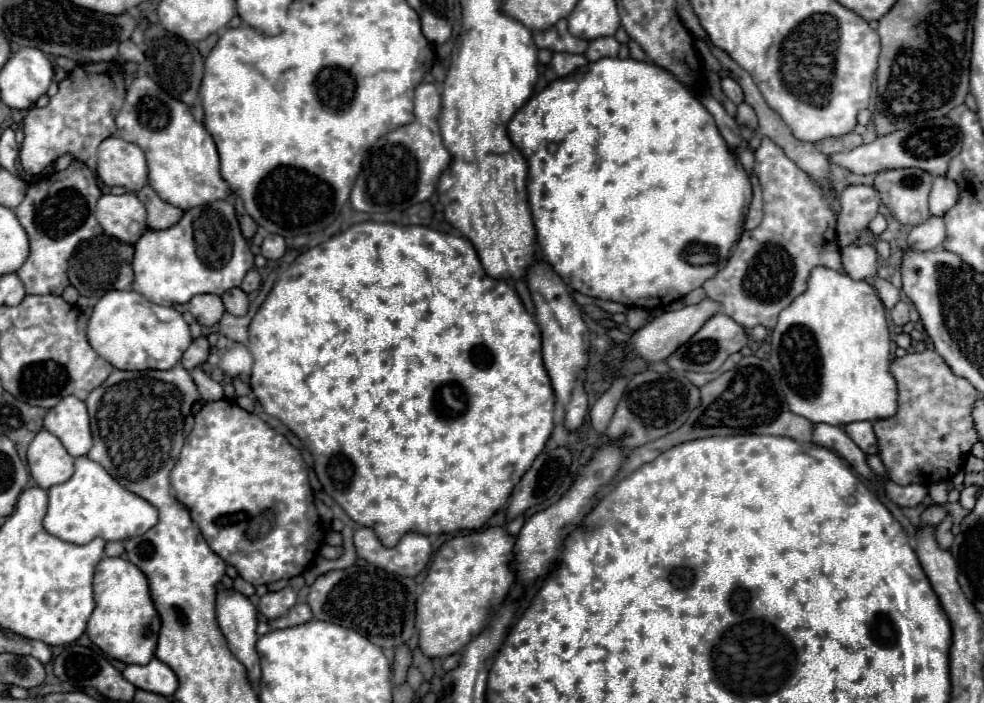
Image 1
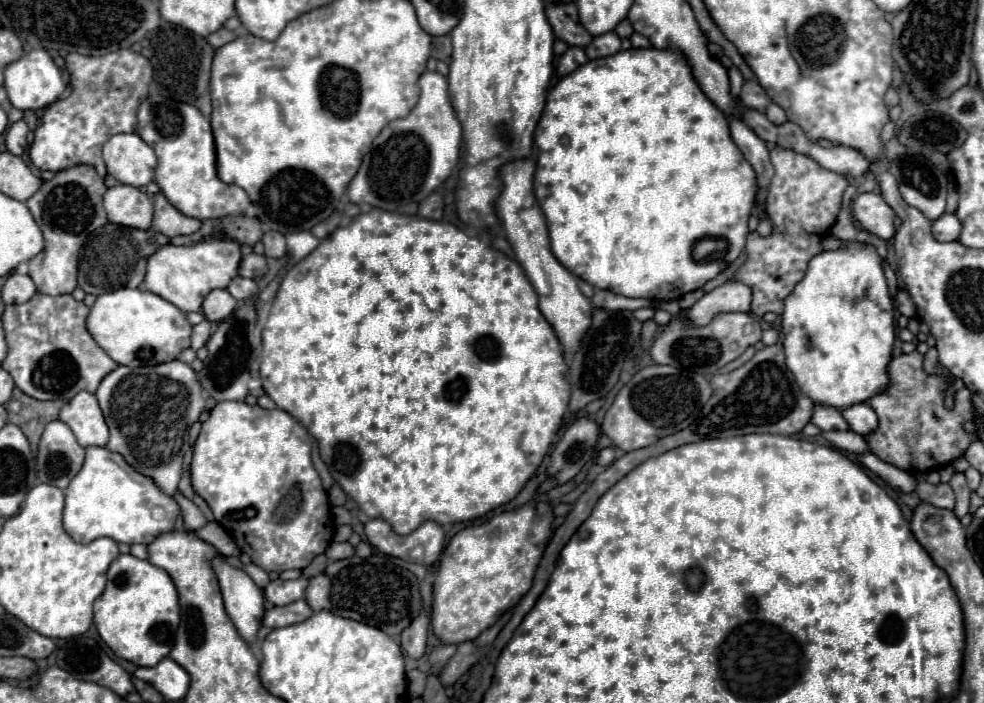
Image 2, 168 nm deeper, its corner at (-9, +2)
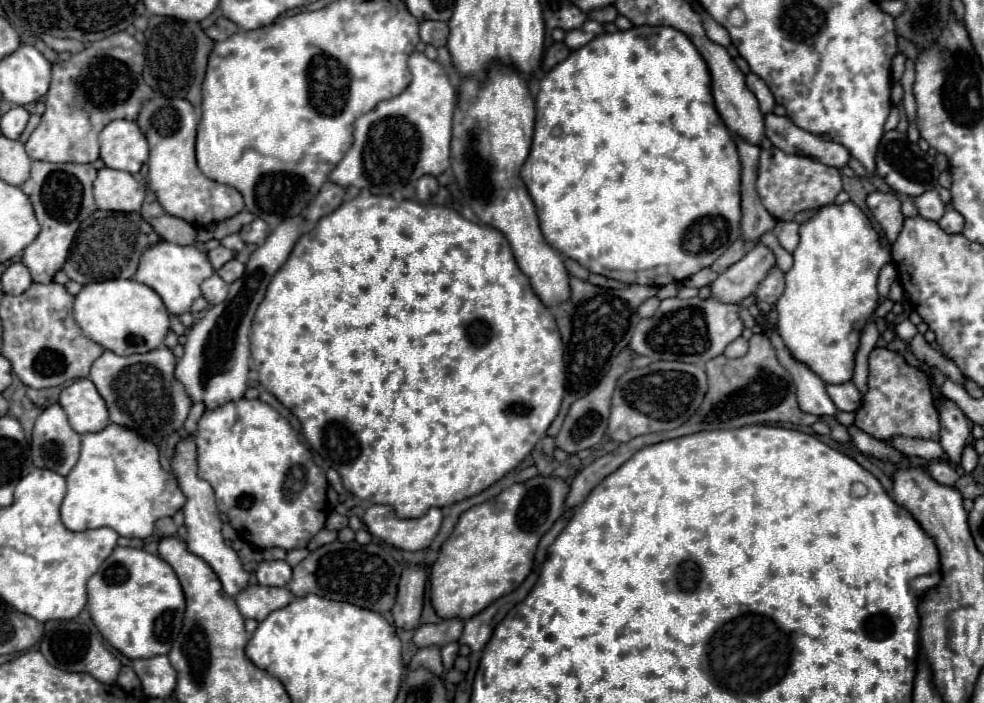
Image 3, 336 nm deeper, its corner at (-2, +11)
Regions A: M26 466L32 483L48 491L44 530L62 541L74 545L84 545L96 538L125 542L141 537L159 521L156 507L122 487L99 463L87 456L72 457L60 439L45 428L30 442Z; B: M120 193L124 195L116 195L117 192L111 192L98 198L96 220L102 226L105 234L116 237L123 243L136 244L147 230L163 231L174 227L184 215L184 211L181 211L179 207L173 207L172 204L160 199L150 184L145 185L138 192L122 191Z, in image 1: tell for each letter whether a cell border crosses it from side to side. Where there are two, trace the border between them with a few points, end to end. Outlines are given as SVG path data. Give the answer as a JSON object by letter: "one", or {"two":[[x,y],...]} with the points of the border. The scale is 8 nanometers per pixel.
{"A":{"two":[[75,458],[74,469],[71,475],[63,482],[54,484],[46,489]]},"B":{"two":[[135,192],[135,196],[145,209],[146,226],[148,229]]}}

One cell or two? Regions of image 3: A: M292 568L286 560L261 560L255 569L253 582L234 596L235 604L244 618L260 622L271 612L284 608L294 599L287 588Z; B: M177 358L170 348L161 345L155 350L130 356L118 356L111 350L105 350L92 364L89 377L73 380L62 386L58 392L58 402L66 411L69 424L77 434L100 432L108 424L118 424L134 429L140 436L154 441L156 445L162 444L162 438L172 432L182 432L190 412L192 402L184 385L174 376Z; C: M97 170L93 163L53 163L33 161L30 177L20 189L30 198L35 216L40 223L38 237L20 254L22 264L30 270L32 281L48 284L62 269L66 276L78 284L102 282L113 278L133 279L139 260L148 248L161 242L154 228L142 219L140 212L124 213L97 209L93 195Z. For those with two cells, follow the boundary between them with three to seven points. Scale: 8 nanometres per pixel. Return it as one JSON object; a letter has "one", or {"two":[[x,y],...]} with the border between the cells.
{"A":{"two":[[253,581],[263,585],[286,586]]},"B":{"two":[[89,377],[105,402],[111,422]]},"C":{"two":[[97,209],[77,229],[62,268]]}}

